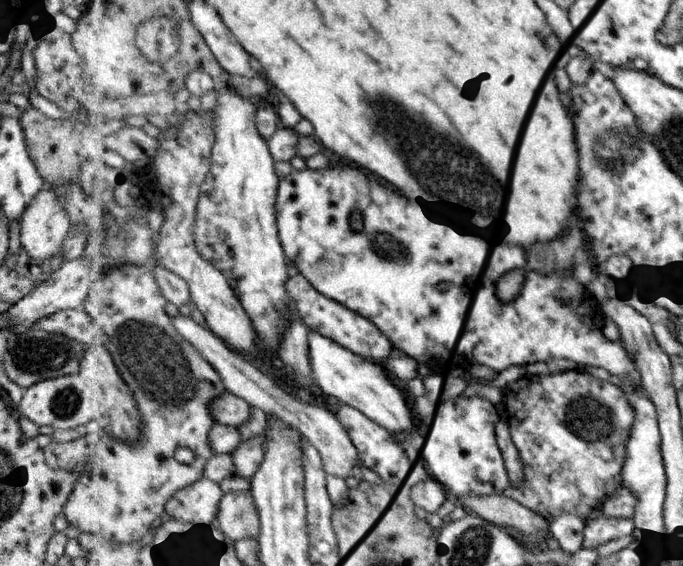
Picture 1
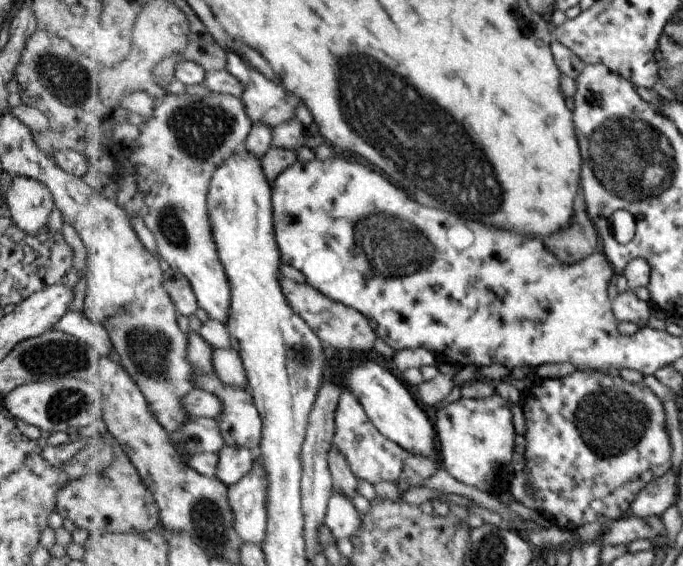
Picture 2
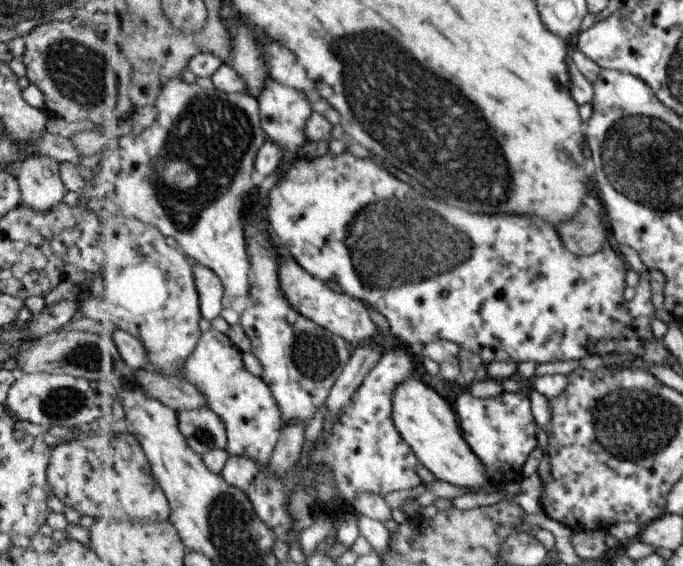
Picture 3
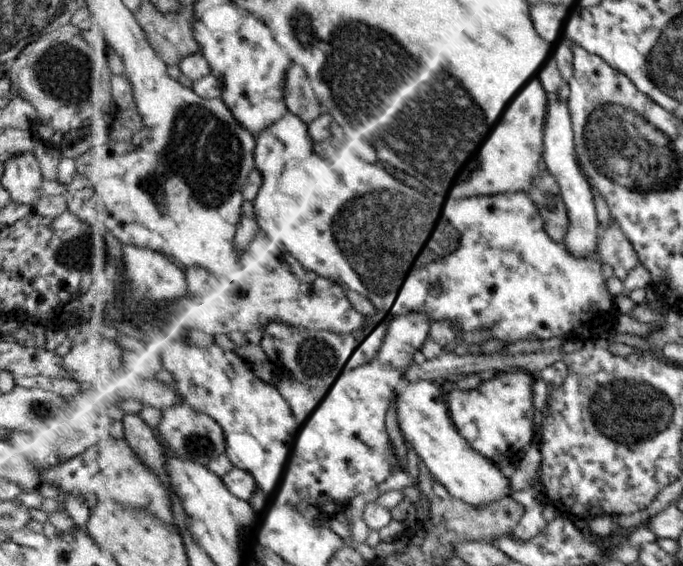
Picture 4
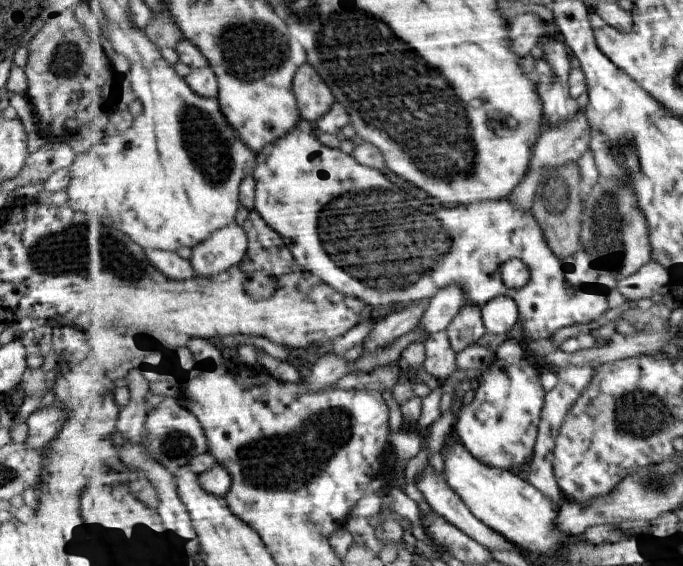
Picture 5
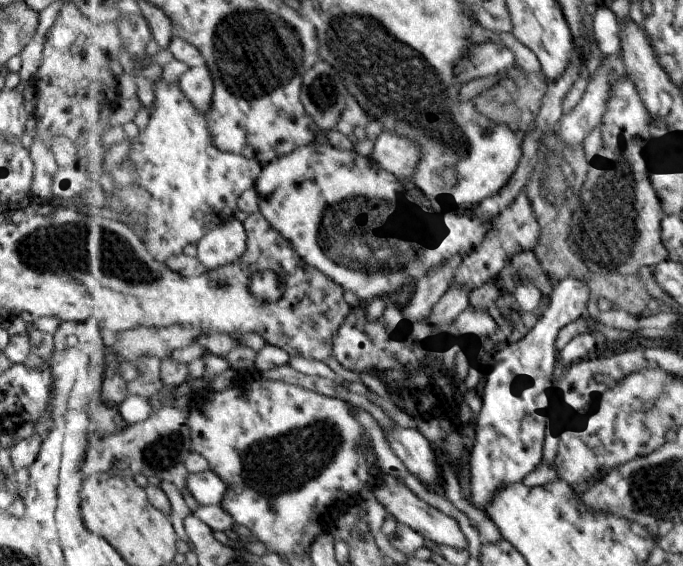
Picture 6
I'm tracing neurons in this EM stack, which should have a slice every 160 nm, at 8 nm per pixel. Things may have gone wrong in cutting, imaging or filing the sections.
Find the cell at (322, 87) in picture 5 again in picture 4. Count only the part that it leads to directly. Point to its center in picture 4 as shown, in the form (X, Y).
(301, 99)

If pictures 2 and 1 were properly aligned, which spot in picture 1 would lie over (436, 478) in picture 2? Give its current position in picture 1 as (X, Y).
(428, 474)

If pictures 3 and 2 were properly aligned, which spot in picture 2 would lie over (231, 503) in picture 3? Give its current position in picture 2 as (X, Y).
(221, 505)

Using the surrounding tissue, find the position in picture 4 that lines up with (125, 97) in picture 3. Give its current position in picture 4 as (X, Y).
(111, 106)

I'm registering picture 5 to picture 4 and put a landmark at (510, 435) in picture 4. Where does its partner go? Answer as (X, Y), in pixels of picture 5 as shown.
(512, 441)

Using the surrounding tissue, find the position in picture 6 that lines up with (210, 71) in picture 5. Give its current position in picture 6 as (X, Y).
(210, 71)

